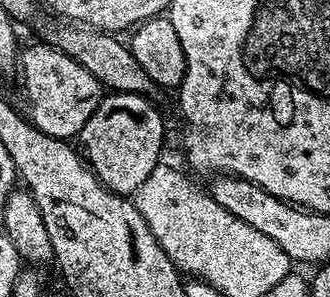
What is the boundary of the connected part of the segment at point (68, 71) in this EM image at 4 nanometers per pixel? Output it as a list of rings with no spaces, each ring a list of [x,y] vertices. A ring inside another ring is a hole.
[[[34,42],[22,49],[17,61],[18,71],[23,71],[23,96],[27,99],[26,115],[37,130],[46,136],[70,141],[78,137],[85,122],[97,110],[105,89],[85,66],[81,66],[69,54],[57,50],[51,44]]]

